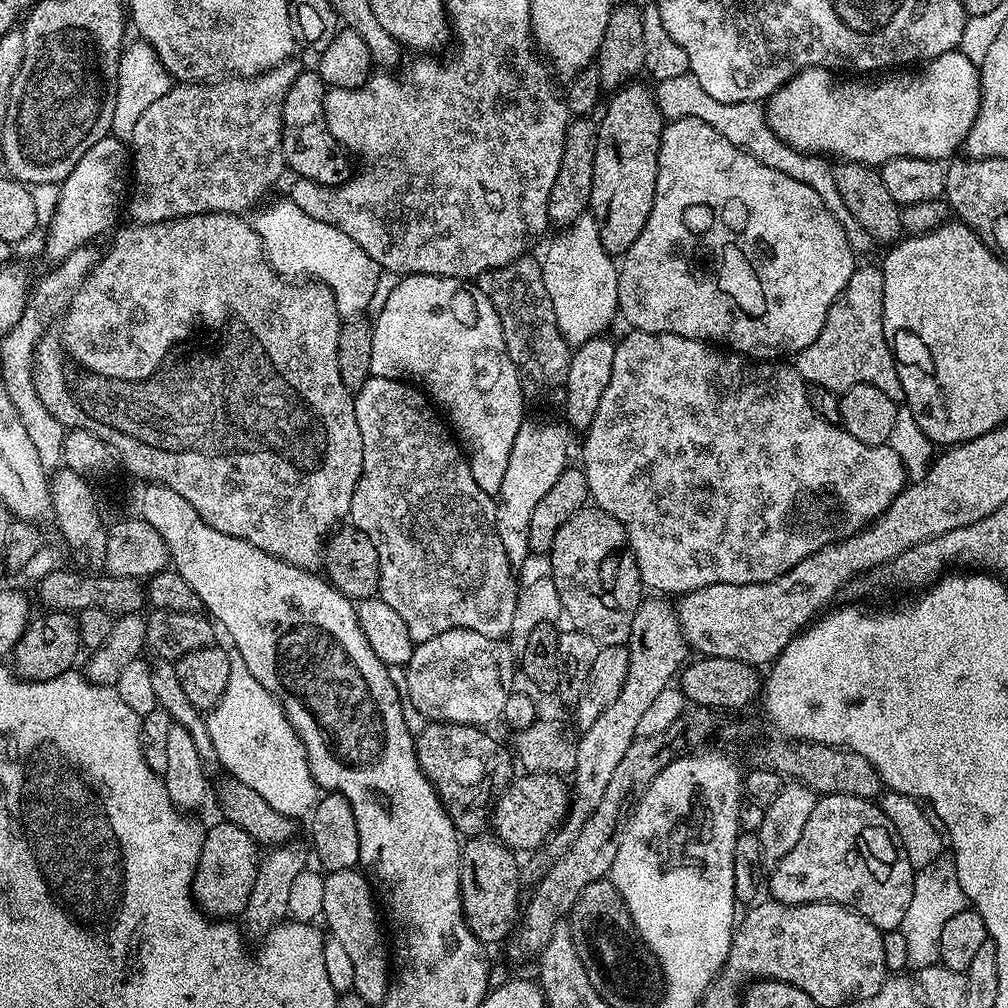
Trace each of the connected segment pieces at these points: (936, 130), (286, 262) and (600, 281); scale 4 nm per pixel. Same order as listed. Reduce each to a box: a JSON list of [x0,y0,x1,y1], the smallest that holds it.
[[767,51,982,166],[254,198,378,318],[542,214,620,346]]

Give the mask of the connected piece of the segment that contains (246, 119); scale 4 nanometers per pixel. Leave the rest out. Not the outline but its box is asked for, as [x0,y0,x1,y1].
[128,58,306,223]

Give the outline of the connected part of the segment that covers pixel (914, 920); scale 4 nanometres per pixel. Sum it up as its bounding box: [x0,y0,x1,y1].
[898,854,966,954]

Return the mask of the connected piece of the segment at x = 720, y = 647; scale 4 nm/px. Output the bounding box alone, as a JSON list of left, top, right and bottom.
[678,548,848,666]

